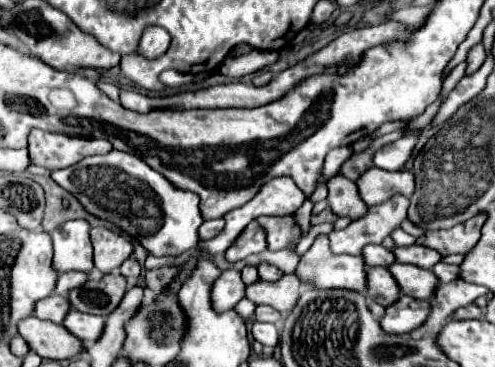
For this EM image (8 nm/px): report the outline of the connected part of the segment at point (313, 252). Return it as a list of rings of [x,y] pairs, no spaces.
[[[315,239],[311,249],[301,257],[297,277],[315,289],[349,289],[365,293],[363,257],[335,255],[327,239]]]

